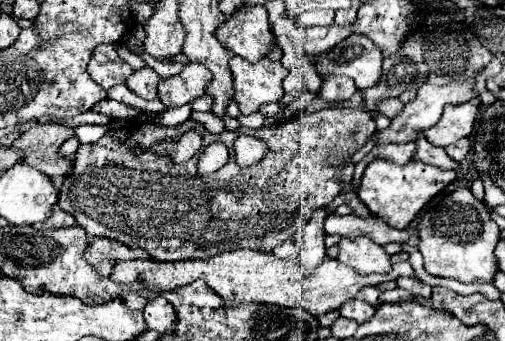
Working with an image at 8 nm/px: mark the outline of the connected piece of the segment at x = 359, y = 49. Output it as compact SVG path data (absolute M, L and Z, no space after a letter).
M351 35L333 49L317 55L313 63L319 77L345 75L363 91L379 83L383 53L379 53L379 47L369 37Z

